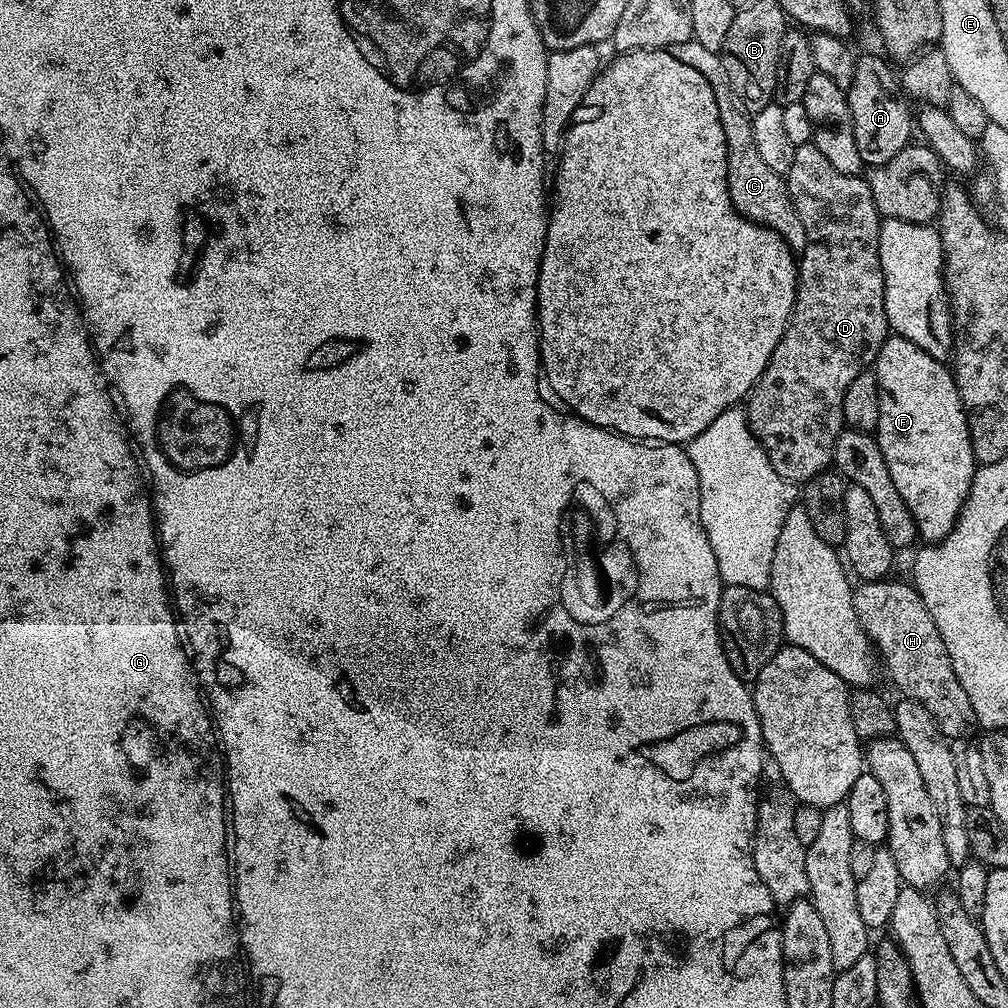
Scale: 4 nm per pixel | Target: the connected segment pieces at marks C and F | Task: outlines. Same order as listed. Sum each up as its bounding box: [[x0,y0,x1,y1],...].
[[726,132,806,253],[874,334,978,542]]

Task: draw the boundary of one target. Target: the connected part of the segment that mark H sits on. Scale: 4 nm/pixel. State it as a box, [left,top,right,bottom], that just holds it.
[853,578,977,741]

